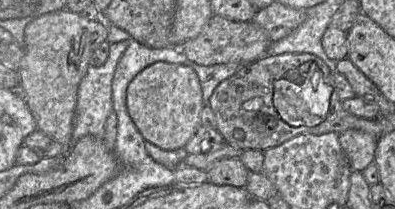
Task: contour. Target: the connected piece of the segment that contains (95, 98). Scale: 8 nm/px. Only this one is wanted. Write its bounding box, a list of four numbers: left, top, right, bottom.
[73,41,129,141]

